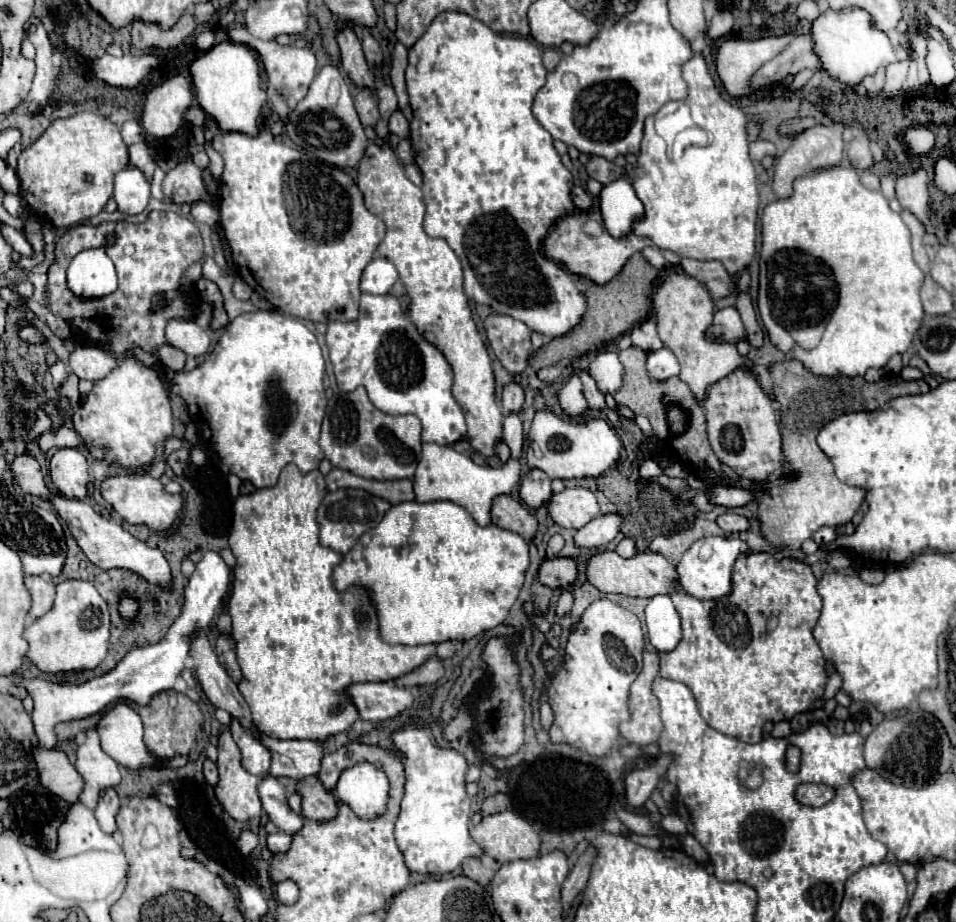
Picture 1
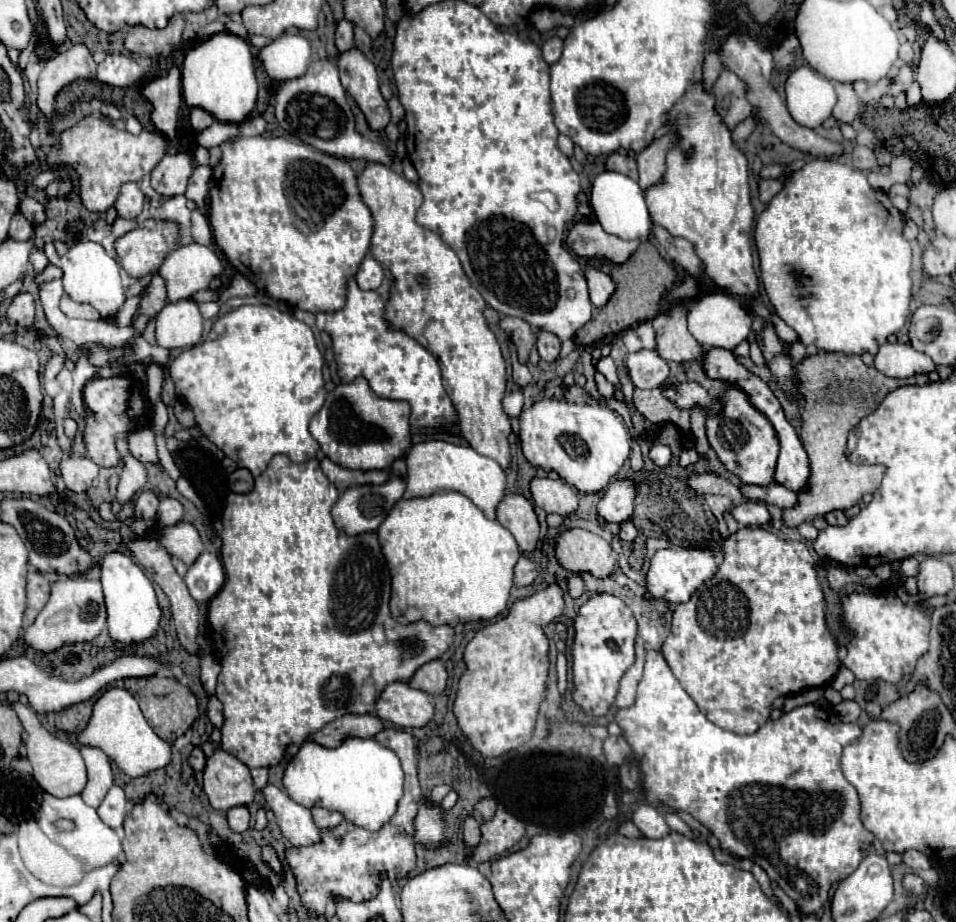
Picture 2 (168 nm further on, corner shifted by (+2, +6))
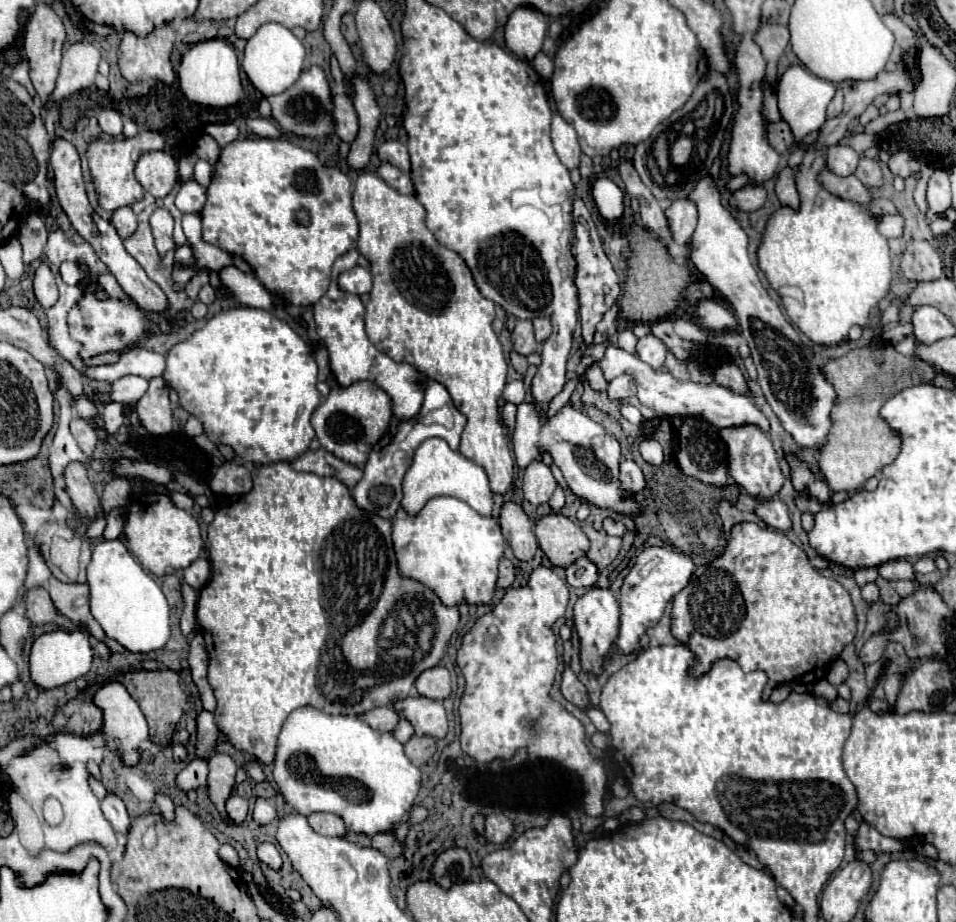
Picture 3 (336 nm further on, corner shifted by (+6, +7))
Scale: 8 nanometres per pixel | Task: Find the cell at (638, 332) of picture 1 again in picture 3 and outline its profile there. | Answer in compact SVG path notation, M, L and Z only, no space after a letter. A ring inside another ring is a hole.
M623 329L623 331L619 333L619 337L617 337L617 345L619 345L623 351L627 351L627 353L635 353L637 341L639 341L639 337L637 337L631 329Z

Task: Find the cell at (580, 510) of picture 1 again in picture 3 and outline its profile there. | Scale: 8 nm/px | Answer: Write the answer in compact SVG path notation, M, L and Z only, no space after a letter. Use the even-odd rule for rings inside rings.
M533 461L523 475L523 495L533 505L549 503L557 489L557 481L551 469L543 461Z

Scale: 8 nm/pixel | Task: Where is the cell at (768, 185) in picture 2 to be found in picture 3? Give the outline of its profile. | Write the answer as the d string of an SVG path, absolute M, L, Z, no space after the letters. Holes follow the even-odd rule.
M751 183L739 191L733 193L731 197L731 205L735 205L737 209L741 211L757 211L763 207L765 203L765 197L767 197L767 191L763 189L763 185L757 185L757 183Z

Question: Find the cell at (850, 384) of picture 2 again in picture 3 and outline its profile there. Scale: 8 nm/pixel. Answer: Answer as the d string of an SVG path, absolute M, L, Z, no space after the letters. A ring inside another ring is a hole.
M861 347L831 359L821 367L821 373L835 385L837 399L831 409L831 433L819 451L817 463L833 493L859 491L867 479L875 477L883 465L893 463L899 455L899 437L879 417L881 405L905 387L931 383L935 371L919 357L903 357L893 347L883 347L875 355L867 347Z

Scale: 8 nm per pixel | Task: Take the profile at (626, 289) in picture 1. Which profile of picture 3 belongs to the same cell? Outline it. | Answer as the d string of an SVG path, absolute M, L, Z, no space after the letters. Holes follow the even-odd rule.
M633 225L625 235L629 237L631 255L627 259L627 279L623 283L619 299L621 319L633 323L657 321L677 307L681 291L691 283L691 273L685 265L675 263L667 255L667 247L659 239L649 237L649 233L641 225Z

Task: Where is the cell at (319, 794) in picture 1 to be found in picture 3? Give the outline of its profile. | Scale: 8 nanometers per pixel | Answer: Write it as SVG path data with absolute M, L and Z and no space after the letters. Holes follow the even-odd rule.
M311 813L307 817L307 821L317 833L323 833L323 835L329 835L329 837L345 835L345 823L335 813Z

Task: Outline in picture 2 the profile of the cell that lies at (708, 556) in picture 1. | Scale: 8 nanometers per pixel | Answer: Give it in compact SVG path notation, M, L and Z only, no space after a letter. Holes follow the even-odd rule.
M677 548L677 550L657 550L651 558L649 570L645 574L647 590L645 598L665 598L667 602L687 602L691 594L705 584L717 572L717 560L713 550L697 548Z

